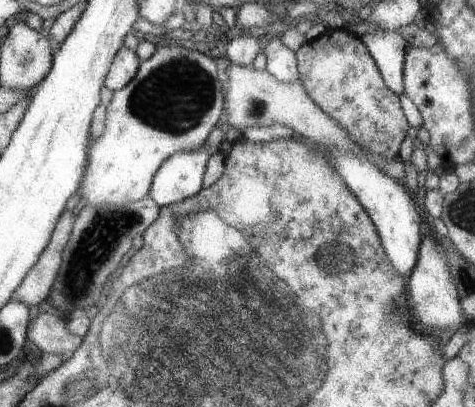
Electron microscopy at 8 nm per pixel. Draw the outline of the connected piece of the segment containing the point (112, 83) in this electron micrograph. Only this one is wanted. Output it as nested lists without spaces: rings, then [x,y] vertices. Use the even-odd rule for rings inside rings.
[[[122,45],[110,63],[103,80],[103,86],[111,91],[123,87],[134,76],[140,61],[135,52]]]

